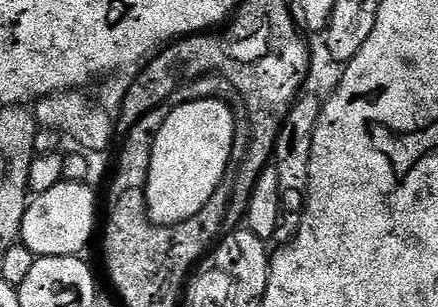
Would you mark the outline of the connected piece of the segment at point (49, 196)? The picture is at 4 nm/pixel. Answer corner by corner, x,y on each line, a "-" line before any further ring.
63,182
52,186
52,190
37,193
27,203
22,223
21,243
32,250
34,257
39,256
76,256
85,253
90,239
94,236
94,194
95,189
85,182

